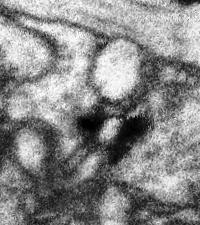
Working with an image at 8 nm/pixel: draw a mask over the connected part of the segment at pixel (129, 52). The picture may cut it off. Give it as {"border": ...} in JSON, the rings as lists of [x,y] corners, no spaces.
{"border":[[[126,37],[102,40],[100,50],[92,65],[90,76],[92,86],[100,92],[105,102],[116,104],[145,88],[148,83],[146,82],[148,77],[144,76],[147,75],[144,71],[148,66],[146,61],[146,52],[134,40]]]}

